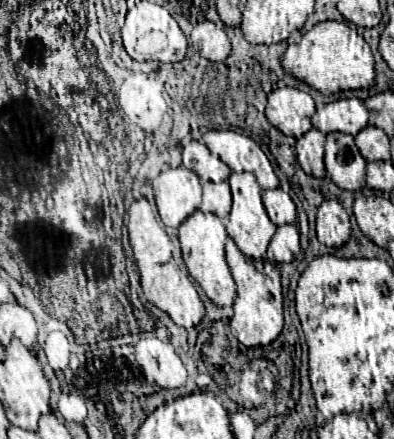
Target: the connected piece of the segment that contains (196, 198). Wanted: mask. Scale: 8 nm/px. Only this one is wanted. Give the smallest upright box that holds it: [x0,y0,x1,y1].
[154,165,202,227]

